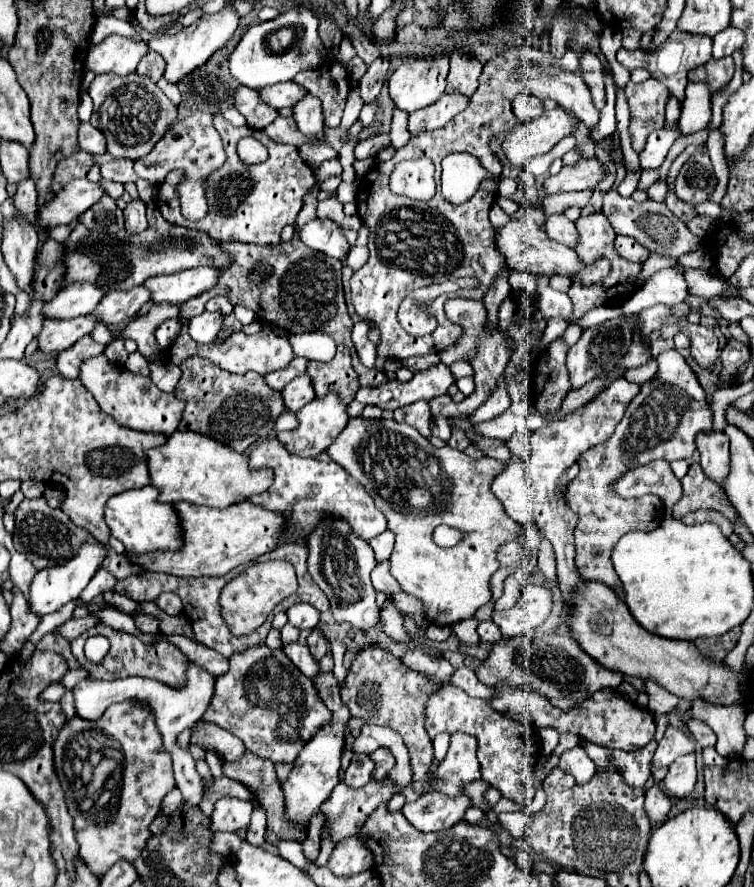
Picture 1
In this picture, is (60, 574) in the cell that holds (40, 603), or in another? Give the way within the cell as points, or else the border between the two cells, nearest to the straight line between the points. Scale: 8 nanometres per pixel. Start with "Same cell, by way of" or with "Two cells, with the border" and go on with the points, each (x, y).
Same cell, by way of (46, 595)

